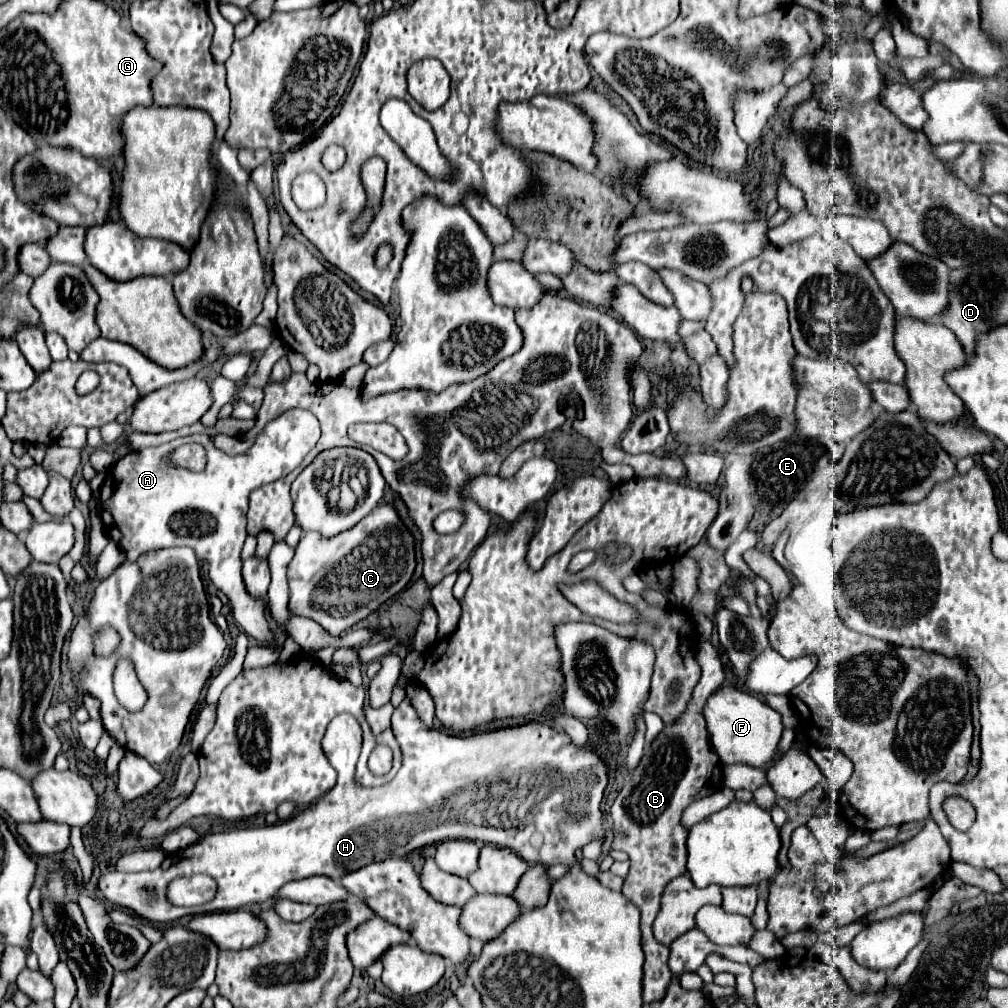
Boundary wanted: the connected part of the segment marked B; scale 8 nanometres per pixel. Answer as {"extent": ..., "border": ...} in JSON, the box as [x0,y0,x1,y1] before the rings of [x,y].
{"extent":[610,643,726,1003],"border":[[[702,643],[696,653],[696,659],[700,659],[702,677],[700,683],[696,685],[688,711],[672,727],[664,727],[658,739],[644,751],[640,765],[634,769],[630,781],[622,787],[610,809],[614,821],[612,849],[626,851],[630,857],[630,871],[624,879],[622,893],[642,913],[642,947],[646,953],[644,963],[646,1003],[662,999],[662,995],[668,989],[668,975],[672,975],[666,965],[666,945],[660,945],[654,939],[652,923],[660,911],[660,897],[664,887],[674,877],[686,873],[688,827],[682,825],[682,813],[692,801],[702,797],[702,791],[706,797],[722,789],[722,763],[710,747],[702,709],[708,697],[724,685],[726,673],[720,655],[712,643]]]}

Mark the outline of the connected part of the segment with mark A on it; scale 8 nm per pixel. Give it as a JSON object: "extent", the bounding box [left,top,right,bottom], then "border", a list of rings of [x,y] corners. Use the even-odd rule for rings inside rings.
{"extent":[100,409,320,643],"border":[[[290,409],[278,419],[272,419],[256,437],[254,445],[242,455],[226,455],[216,449],[212,437],[190,435],[170,443],[130,451],[106,469],[100,487],[100,519],[108,537],[118,543],[128,561],[136,561],[142,553],[160,547],[192,547],[200,561],[208,563],[210,581],[226,593],[232,613],[242,629],[266,643],[270,627],[264,615],[264,601],[248,595],[242,581],[240,551],[246,539],[248,495],[280,477],[294,471],[310,449],[320,439],[320,425],[310,411]],[[186,443],[200,443],[206,449],[208,461],[204,471],[190,471],[174,465],[168,457],[174,449]]]}

